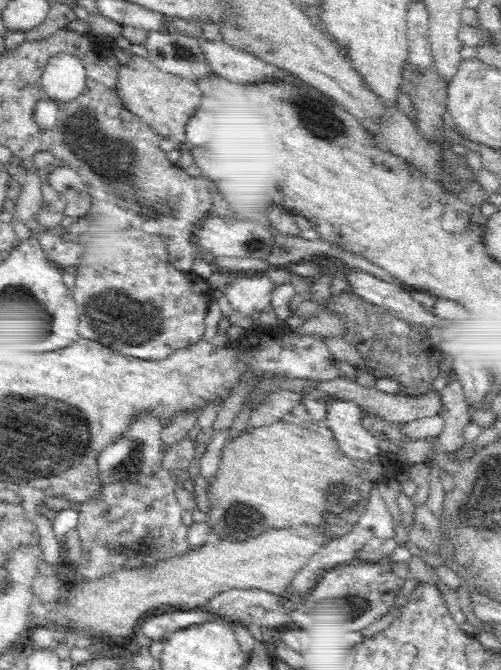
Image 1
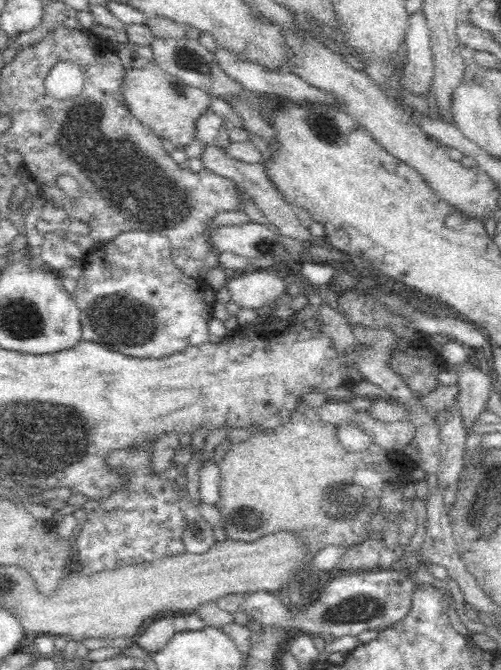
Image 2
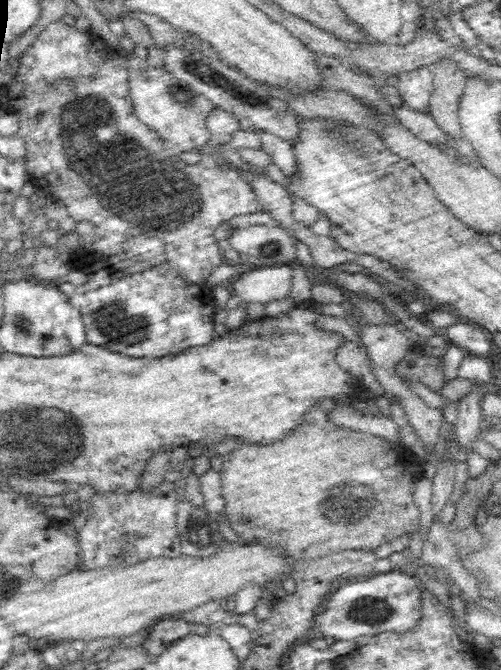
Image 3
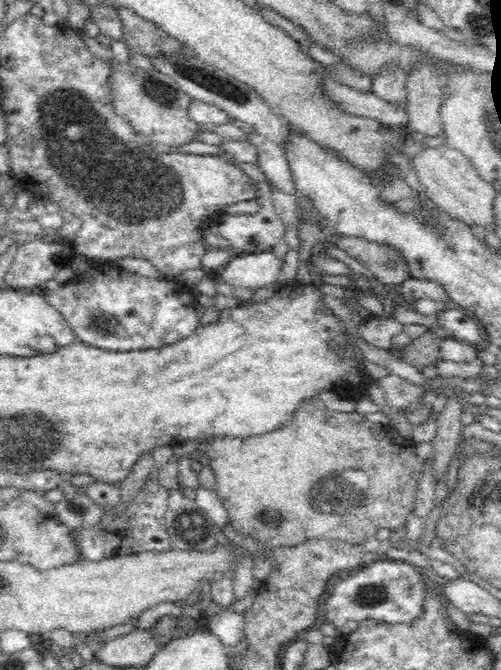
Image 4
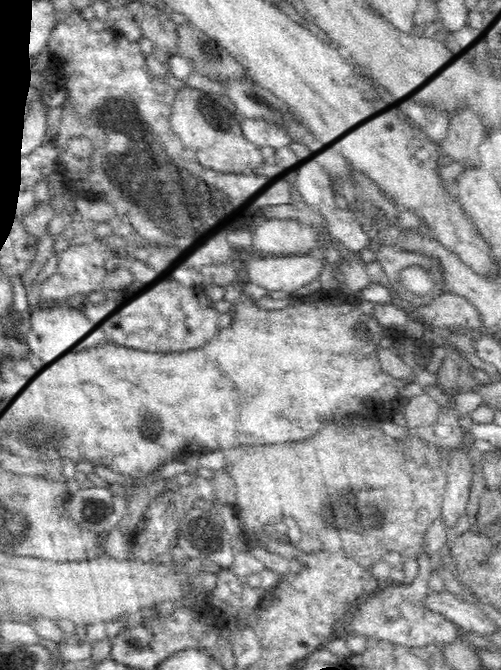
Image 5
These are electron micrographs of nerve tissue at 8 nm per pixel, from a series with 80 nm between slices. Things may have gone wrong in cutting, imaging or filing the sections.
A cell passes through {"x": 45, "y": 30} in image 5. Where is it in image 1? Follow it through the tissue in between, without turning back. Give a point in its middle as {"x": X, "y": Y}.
{"x": 25, "y": 12}

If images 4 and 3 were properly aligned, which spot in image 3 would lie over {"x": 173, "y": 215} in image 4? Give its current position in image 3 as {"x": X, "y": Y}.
{"x": 194, "y": 224}

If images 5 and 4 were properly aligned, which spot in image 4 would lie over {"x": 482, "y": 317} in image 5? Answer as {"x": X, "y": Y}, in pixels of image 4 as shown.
{"x": 456, "y": 296}

